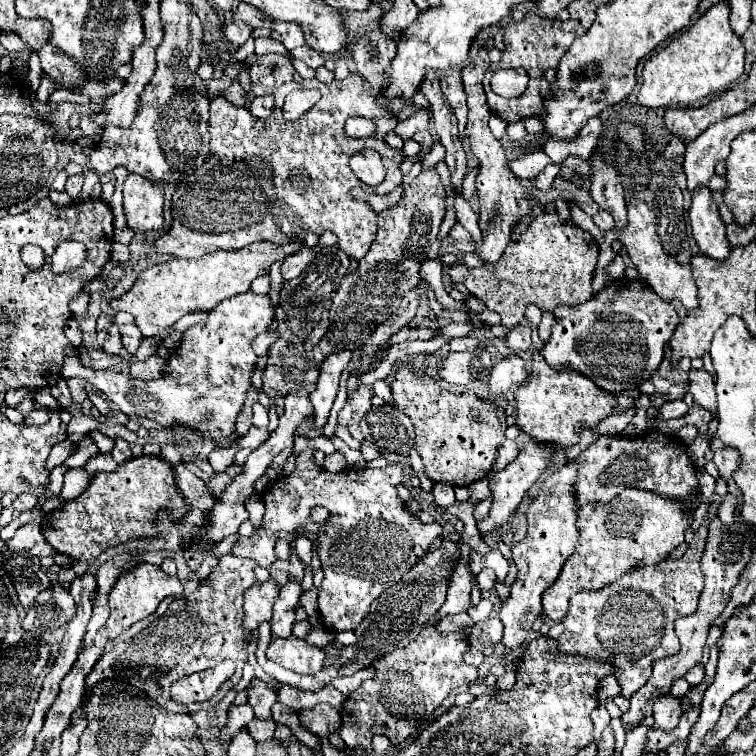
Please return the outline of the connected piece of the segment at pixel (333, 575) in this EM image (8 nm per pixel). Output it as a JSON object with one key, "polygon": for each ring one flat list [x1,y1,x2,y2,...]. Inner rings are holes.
{"polygon":[[302,452,298,456,294,472,290,476,276,480,272,484,272,490,264,492,266,514,262,526,256,530,252,538,240,538,232,548,232,554,252,558,260,566,268,568,276,560,274,556,276,540,282,538,290,542,294,540,292,532,296,532,296,528,302,528,304,530,302,534,308,536,312,542,320,540,320,562,324,568,324,580,318,589,318,614,320,620,324,620,322,624,332,632,345,630,356,632,356,628,360,628,360,624,364,622,364,616,368,616,370,604,376,602,376,596,380,596,380,592,384,592,388,584,396,584,396,580,402,580,414,568,414,564,418,564,428,554,432,542,442,534,442,526,437,522,424,523,416,516,412,516,406,508,402,508,402,502,396,494,396,486,402,482,402,476,404,476,404,464,400,462,378,470,346,468,344,472,332,474,328,470,322,468,318,470,318,466,314,466,312,452],[314,506,326,506,330,510,326,526,308,520,310,508]]}

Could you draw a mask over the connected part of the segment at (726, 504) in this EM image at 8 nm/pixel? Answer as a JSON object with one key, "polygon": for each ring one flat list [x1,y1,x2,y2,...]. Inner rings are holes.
{"polygon":[[726,494,724,502,720,504,718,516,725,525,731,525,735,521,735,513,738,510,739,502,732,494]]}

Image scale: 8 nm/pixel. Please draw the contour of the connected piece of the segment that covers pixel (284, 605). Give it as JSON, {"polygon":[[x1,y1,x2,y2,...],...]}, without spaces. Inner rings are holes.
{"polygon":[[290,580,282,590,274,604,274,616,272,616,272,634,276,636,290,636,292,624,294,624,294,610,302,596,302,586,296,580]]}

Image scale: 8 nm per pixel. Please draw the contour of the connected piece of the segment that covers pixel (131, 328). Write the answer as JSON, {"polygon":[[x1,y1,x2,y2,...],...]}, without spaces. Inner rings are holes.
{"polygon":[[122,324,120,326,120,336,122,336,122,344,130,354,136,354,138,346,140,346,140,338,142,332,140,328,136,328,136,324]]}

